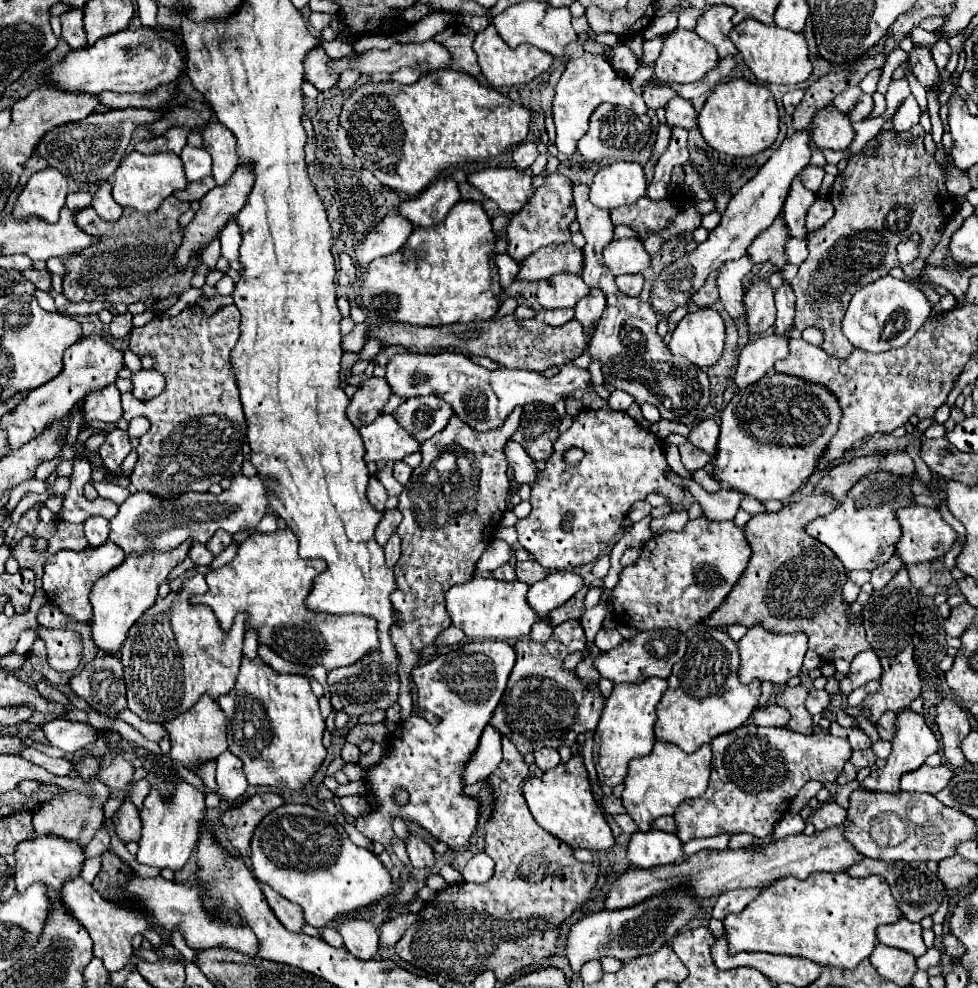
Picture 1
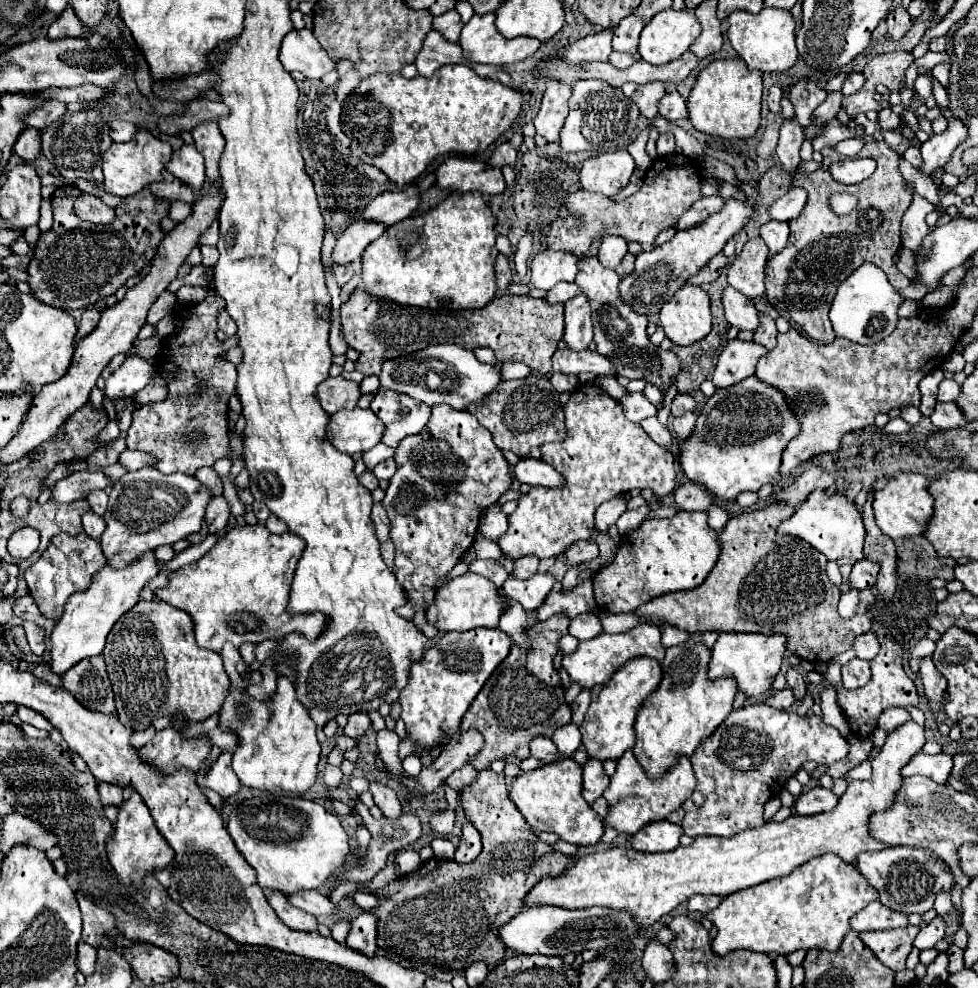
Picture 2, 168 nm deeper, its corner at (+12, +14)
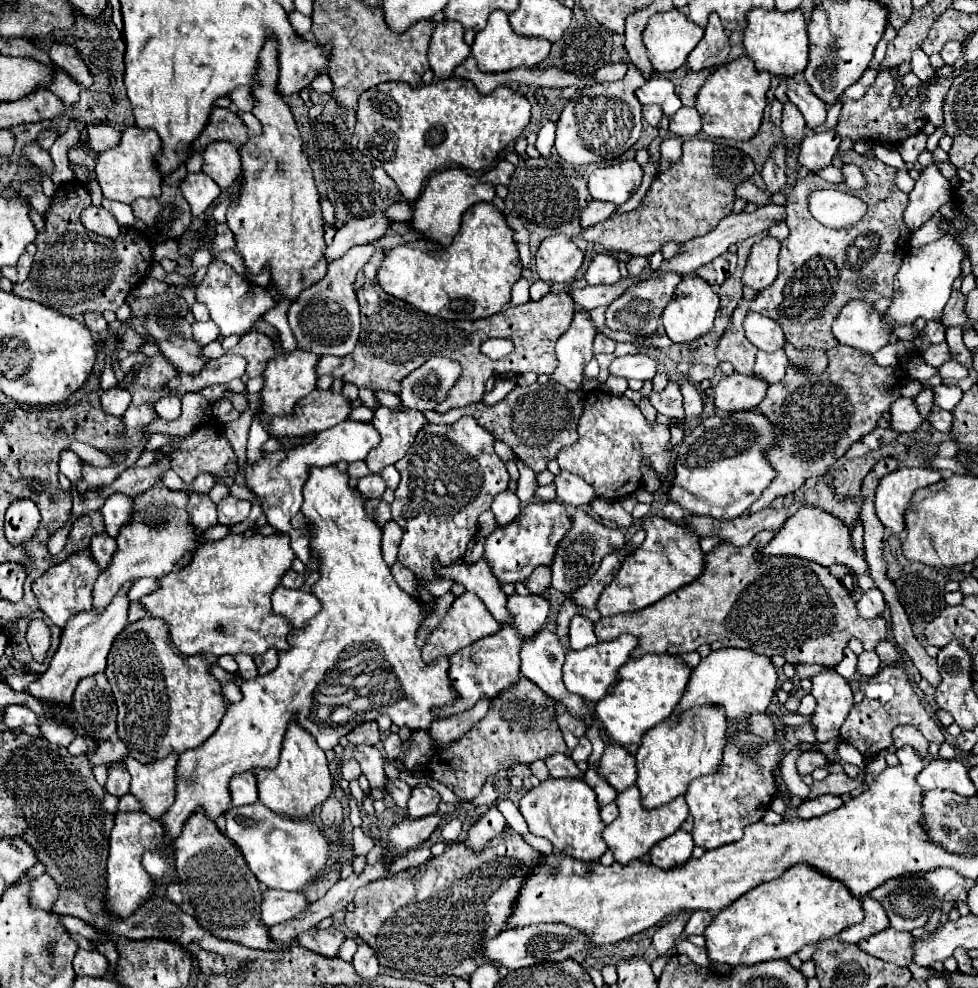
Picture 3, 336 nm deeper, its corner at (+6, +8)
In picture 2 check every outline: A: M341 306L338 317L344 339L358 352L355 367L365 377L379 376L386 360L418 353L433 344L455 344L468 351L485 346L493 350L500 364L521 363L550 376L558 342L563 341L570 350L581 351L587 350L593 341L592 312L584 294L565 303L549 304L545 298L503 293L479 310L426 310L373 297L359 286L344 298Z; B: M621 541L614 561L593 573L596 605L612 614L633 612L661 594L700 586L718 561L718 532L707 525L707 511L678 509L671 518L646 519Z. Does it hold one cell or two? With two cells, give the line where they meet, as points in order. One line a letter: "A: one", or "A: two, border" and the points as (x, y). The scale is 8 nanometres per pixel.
A: two, border (564, 303), (564, 324), (561, 340)
B: one

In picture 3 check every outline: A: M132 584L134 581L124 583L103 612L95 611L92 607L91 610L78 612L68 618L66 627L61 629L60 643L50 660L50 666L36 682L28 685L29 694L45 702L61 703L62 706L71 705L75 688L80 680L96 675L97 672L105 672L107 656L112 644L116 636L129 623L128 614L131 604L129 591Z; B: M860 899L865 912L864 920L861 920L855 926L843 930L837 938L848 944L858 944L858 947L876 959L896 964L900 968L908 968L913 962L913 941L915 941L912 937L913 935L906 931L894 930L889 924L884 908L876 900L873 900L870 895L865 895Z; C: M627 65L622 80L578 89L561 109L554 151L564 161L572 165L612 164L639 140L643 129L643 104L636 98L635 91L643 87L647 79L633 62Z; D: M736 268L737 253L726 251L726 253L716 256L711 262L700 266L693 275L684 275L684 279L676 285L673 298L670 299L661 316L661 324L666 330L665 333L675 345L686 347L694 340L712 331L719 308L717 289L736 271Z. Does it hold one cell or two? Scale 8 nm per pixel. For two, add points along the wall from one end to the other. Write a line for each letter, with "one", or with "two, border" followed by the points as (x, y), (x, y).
A: one
B: two, border (891, 927), (884, 928), (857, 943)
C: one
D: two, border (694, 274), (701, 277), (716, 291)

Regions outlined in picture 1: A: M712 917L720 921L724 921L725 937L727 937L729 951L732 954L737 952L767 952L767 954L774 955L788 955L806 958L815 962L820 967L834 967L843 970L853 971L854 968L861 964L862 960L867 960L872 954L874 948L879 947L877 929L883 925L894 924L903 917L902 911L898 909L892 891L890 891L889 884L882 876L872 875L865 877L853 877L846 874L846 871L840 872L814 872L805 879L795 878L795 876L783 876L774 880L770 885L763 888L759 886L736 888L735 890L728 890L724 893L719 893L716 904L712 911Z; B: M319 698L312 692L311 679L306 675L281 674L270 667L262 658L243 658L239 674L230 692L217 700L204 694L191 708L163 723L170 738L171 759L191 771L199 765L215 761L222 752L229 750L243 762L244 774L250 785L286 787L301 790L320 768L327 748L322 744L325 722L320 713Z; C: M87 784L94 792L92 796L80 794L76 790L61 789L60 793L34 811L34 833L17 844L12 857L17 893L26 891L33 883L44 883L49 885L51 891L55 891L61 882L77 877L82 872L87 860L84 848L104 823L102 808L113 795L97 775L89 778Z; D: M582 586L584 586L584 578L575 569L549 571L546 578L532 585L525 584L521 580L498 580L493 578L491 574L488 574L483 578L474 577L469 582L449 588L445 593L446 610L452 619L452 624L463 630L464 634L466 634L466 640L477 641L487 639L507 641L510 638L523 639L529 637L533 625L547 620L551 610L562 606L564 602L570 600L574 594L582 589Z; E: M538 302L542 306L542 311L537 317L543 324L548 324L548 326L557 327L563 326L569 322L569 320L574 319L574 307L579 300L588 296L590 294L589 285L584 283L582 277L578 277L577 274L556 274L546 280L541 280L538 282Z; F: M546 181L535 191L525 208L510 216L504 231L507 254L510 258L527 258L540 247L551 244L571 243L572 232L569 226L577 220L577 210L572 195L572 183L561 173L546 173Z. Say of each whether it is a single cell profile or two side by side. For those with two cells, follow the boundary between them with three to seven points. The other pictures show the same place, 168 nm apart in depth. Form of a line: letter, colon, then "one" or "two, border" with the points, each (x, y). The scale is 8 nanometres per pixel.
A: two, border (762, 888), (740, 911), (730, 913), (724, 920)
B: two, border (217, 700), (225, 716), (225, 737), (229, 749)
C: two, border (32, 835), (54, 832), (76, 840), (84, 847)
D: two, border (530, 585), (526, 595), (527, 603), (544, 619)
E: two, border (572, 309), (566, 307), (542, 310)
F: one

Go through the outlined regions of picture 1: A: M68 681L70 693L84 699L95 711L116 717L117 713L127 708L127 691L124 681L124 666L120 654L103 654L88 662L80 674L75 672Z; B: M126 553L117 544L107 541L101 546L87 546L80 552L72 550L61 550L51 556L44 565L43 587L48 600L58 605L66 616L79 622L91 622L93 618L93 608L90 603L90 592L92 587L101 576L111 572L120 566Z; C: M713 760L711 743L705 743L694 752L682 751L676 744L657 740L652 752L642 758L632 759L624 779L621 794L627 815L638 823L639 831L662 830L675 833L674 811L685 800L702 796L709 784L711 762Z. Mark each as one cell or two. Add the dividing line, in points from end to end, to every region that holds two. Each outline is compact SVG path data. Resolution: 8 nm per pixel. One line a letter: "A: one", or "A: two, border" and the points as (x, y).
A: one
B: one
C: two, border (672, 816), (668, 814), (658, 816), (650, 824), (651, 828)

